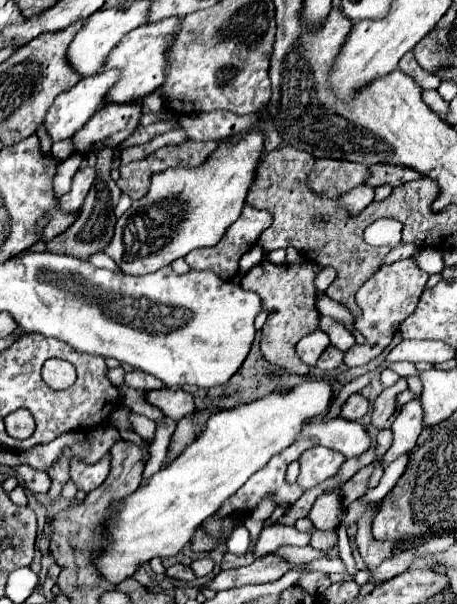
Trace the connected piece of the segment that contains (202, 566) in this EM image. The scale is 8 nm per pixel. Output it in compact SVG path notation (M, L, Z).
M202 557L194 560L190 567L197 577L203 577L213 570L214 563L210 557Z

